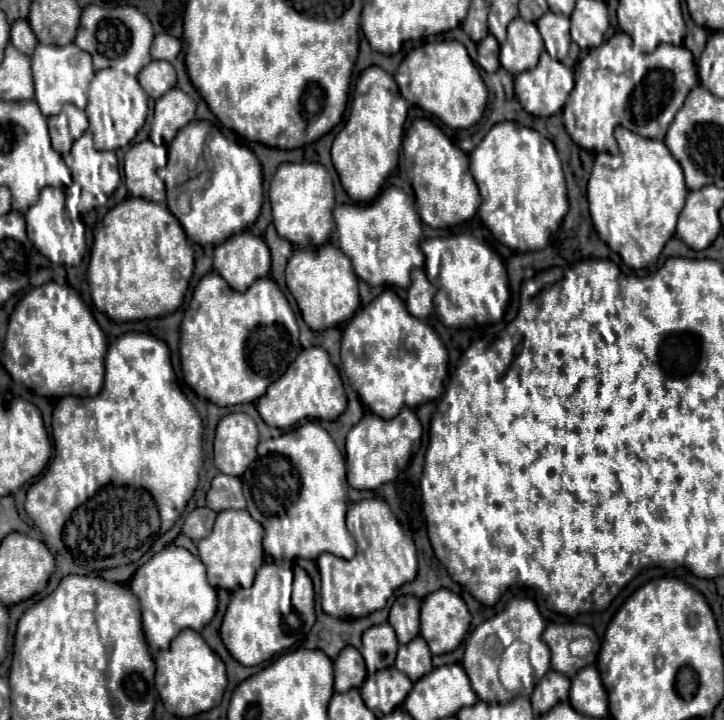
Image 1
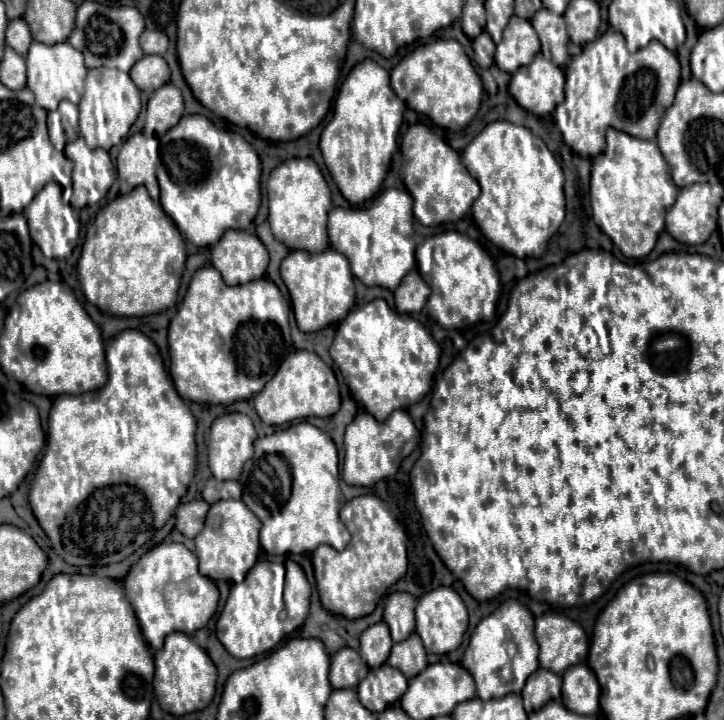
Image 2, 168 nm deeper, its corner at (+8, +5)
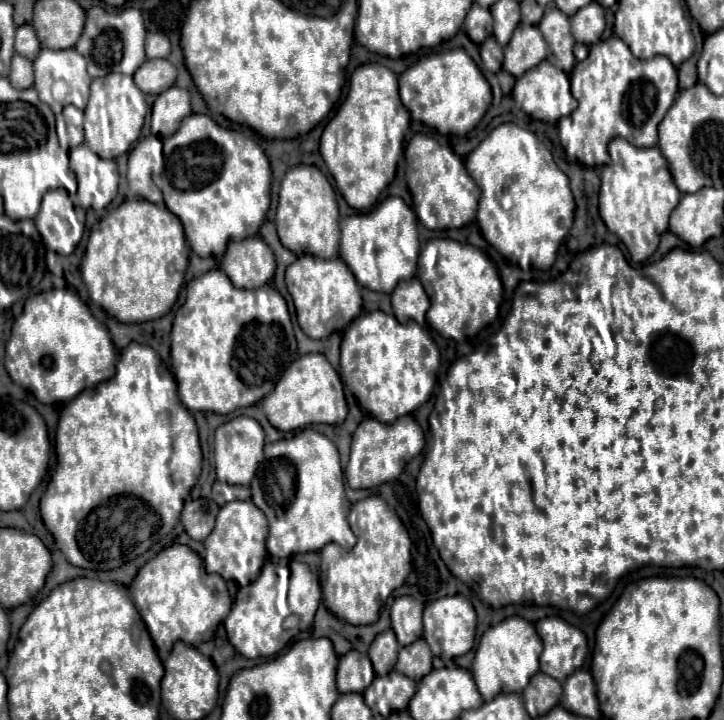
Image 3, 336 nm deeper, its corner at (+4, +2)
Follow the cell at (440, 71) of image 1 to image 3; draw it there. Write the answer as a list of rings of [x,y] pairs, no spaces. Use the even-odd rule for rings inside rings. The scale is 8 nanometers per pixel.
[[[462,47],[422,57],[410,65],[398,81],[402,103],[408,107],[412,119],[422,121],[440,135],[466,135],[478,125],[492,103],[492,91],[486,77]]]

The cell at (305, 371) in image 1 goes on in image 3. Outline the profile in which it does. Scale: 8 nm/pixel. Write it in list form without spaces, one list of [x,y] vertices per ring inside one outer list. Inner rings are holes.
[[[302,355],[298,357],[288,371],[284,371],[280,383],[270,395],[262,399],[262,409],[268,421],[280,431],[294,431],[312,423],[342,423],[346,419],[348,407],[342,391],[342,381],[332,369],[324,355]]]

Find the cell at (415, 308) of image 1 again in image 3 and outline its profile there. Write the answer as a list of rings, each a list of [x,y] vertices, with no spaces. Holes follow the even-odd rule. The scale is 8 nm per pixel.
[[[418,277],[410,281],[400,281],[392,293],[392,311],[400,323],[416,321],[418,325],[426,323],[426,311],[430,307],[430,299]]]

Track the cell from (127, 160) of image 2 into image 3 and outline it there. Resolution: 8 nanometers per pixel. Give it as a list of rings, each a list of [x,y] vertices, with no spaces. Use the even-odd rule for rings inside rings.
[[[149,135],[140,141],[128,155],[128,173],[126,173],[126,179],[128,179],[128,187],[132,193],[136,193],[138,197],[146,199],[146,201],[152,201],[156,203],[158,207],[164,207],[164,201],[162,201],[162,192],[156,183],[154,183],[154,175],[160,175],[164,169],[164,156],[163,156],[163,143],[159,137],[155,135]]]

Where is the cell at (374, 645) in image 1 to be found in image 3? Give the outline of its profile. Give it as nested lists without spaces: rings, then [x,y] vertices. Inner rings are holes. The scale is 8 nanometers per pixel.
[[[392,629],[380,633],[372,645],[370,645],[370,651],[368,651],[368,657],[372,659],[372,667],[376,671],[376,675],[386,675],[388,671],[394,669],[394,663],[396,663],[396,657],[398,657],[398,641],[396,641],[396,635],[392,635]]]

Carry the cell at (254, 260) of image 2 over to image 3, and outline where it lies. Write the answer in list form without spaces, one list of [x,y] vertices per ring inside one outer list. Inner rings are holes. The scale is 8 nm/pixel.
[[[258,235],[228,243],[222,257],[222,271],[240,289],[256,289],[270,283],[274,269],[274,253]]]

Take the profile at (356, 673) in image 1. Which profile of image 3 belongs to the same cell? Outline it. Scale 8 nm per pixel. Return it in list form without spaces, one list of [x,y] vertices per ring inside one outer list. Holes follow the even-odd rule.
[[[348,651],[340,657],[336,683],[340,693],[362,693],[373,681],[375,672],[368,656],[358,651]]]

